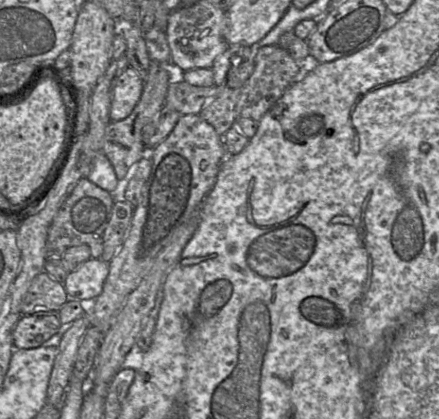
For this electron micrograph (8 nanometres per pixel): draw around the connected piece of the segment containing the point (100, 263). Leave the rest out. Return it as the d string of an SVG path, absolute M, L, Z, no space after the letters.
M90 258L69 272L64 281L68 299L92 302L102 292L109 274L108 262L102 258Z

